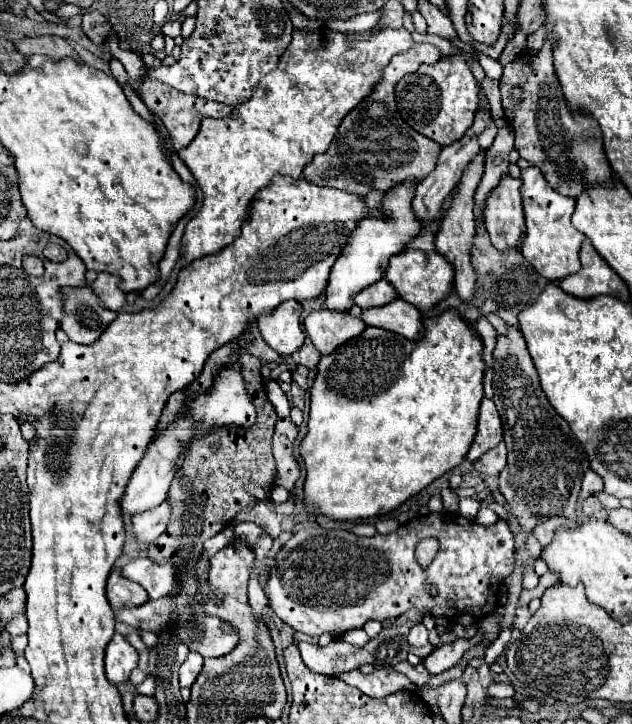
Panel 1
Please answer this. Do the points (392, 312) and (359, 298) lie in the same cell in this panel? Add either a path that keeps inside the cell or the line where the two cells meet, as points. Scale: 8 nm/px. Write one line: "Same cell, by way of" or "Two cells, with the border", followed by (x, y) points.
Two cells, with the border (362, 310), (370, 309), (371, 307), (380, 307), (383, 305), (387, 305), (387, 303), (390, 303), (391, 301), (394, 301), (398, 298)

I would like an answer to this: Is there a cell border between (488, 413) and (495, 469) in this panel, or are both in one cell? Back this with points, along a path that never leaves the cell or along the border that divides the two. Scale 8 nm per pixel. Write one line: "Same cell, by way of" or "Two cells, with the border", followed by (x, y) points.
Two cells, with the border (470, 465), (474, 464), (474, 462), (477, 462), (486, 452), (489, 452), (491, 449), (493, 449), (493, 447), (496, 447), (502, 440), (504, 440)

